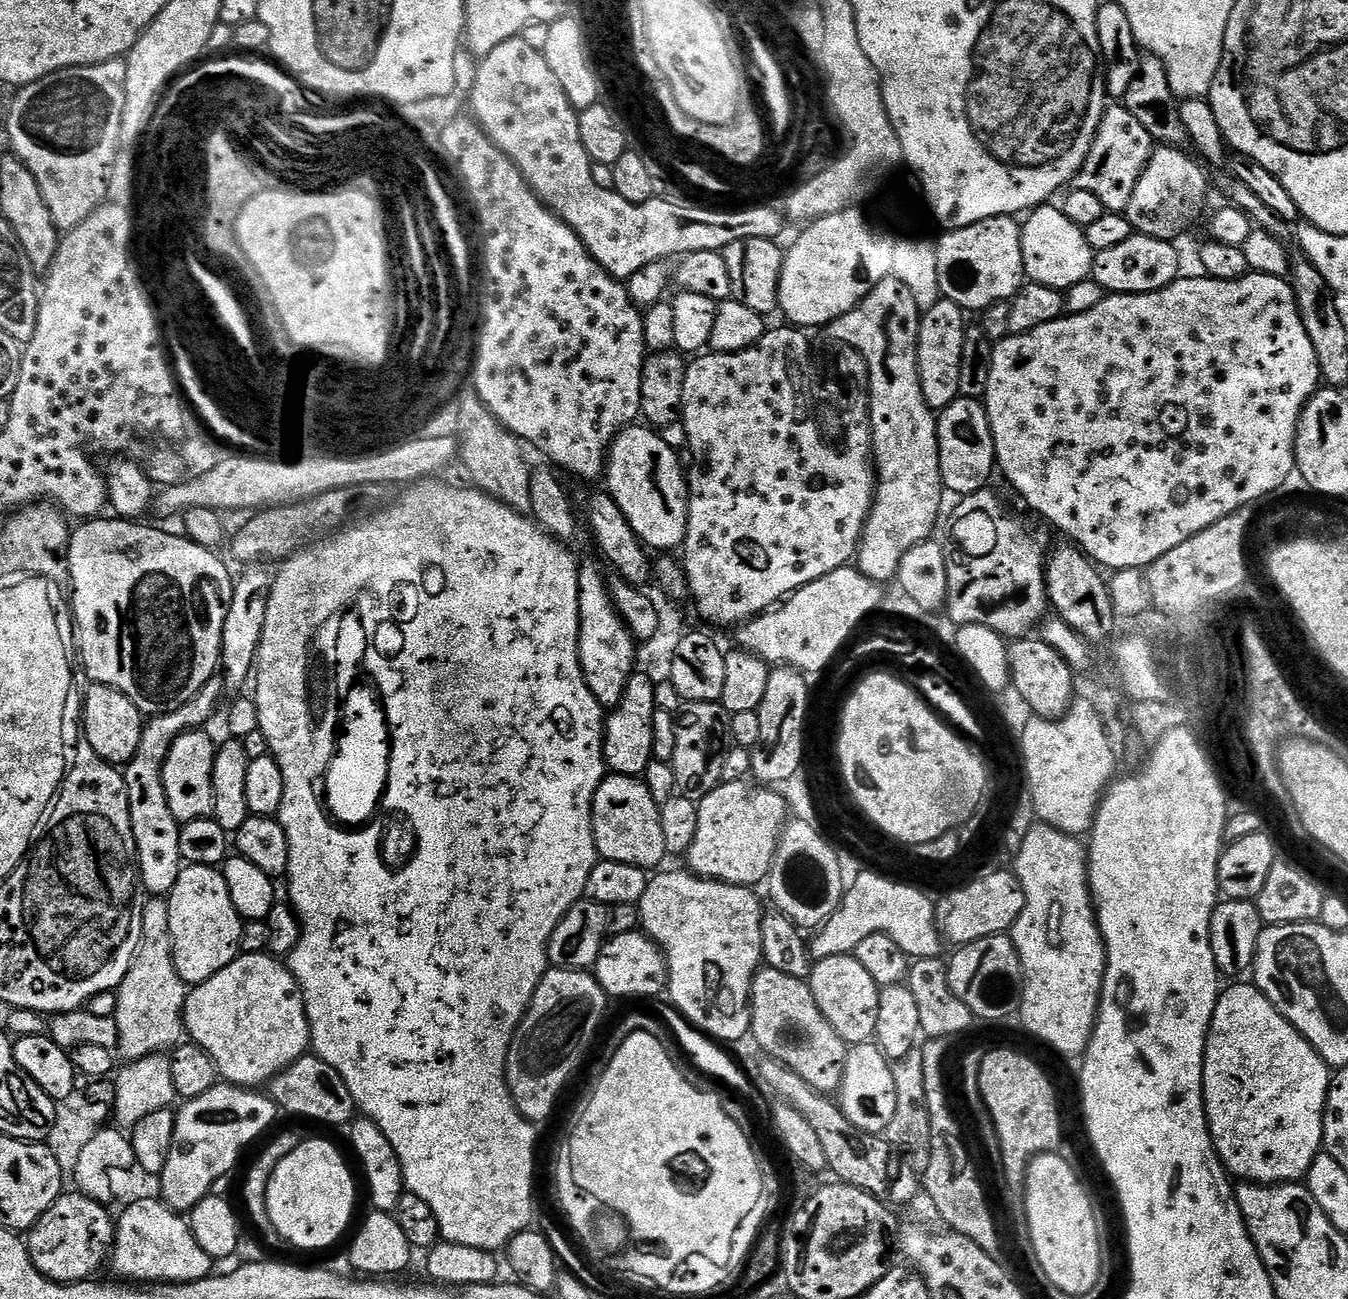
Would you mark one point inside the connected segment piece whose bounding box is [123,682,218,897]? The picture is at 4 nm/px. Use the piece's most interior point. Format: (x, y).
(155, 832)

